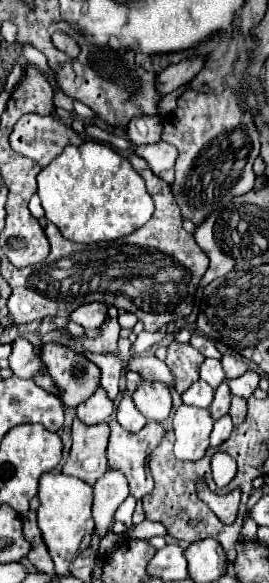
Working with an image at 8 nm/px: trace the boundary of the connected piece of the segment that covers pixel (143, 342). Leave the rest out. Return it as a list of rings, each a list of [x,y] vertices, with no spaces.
[[[142,331],[139,336],[137,336],[137,340],[133,342],[133,346],[131,346],[131,354],[143,354],[145,350],[149,350],[151,346],[155,346],[155,344],[159,344],[161,340],[164,338],[166,332],[157,331],[146,332]]]

